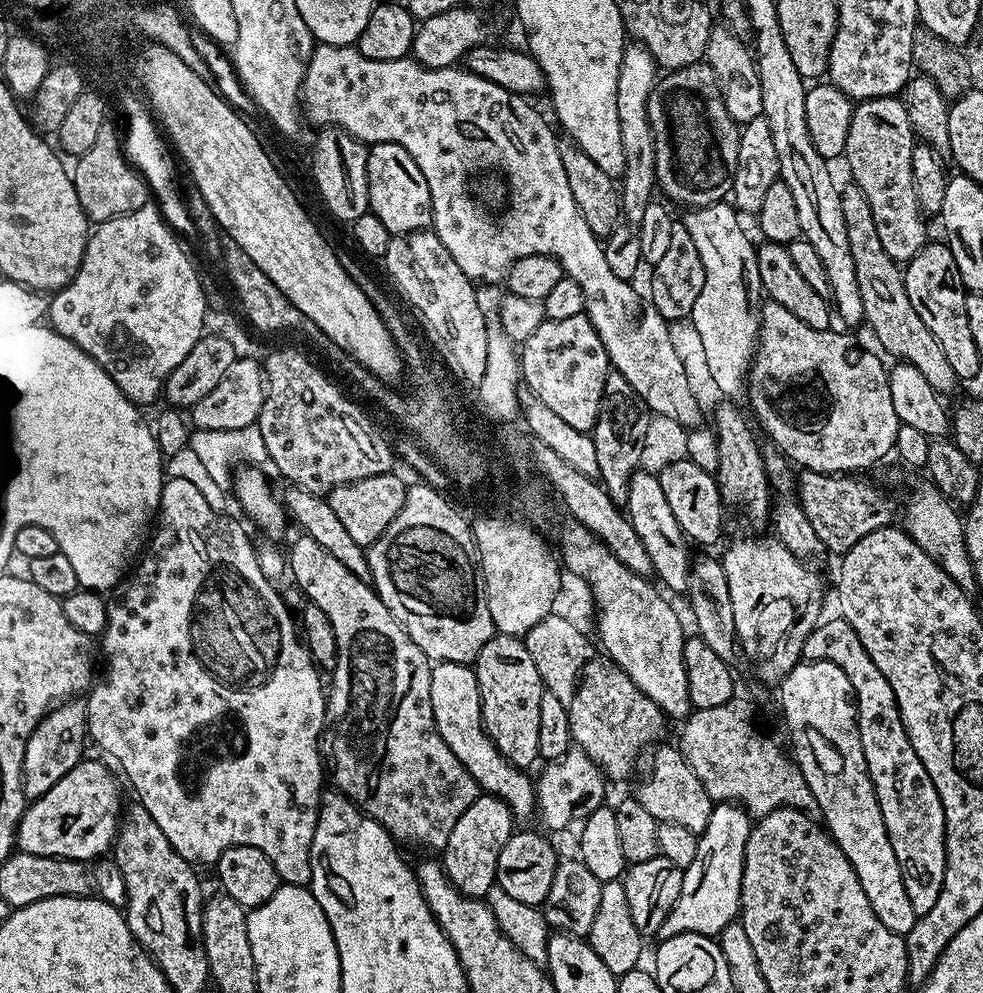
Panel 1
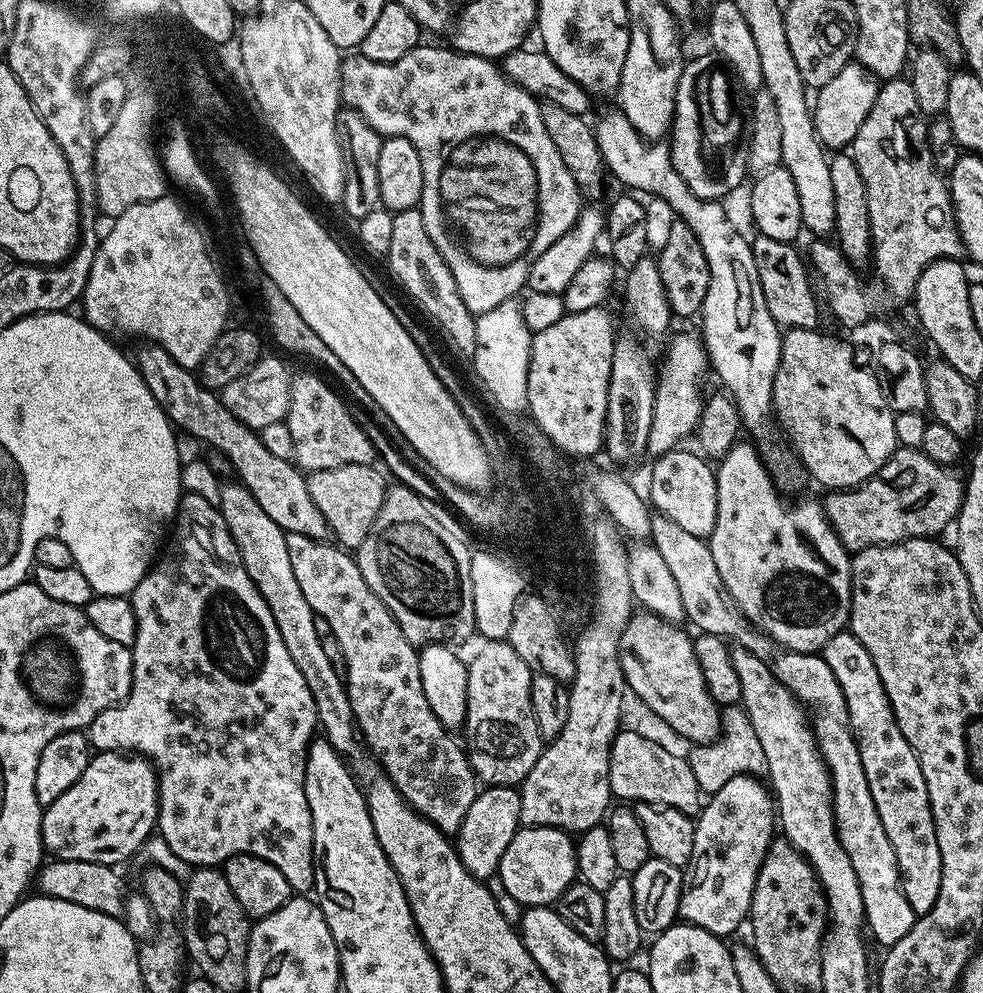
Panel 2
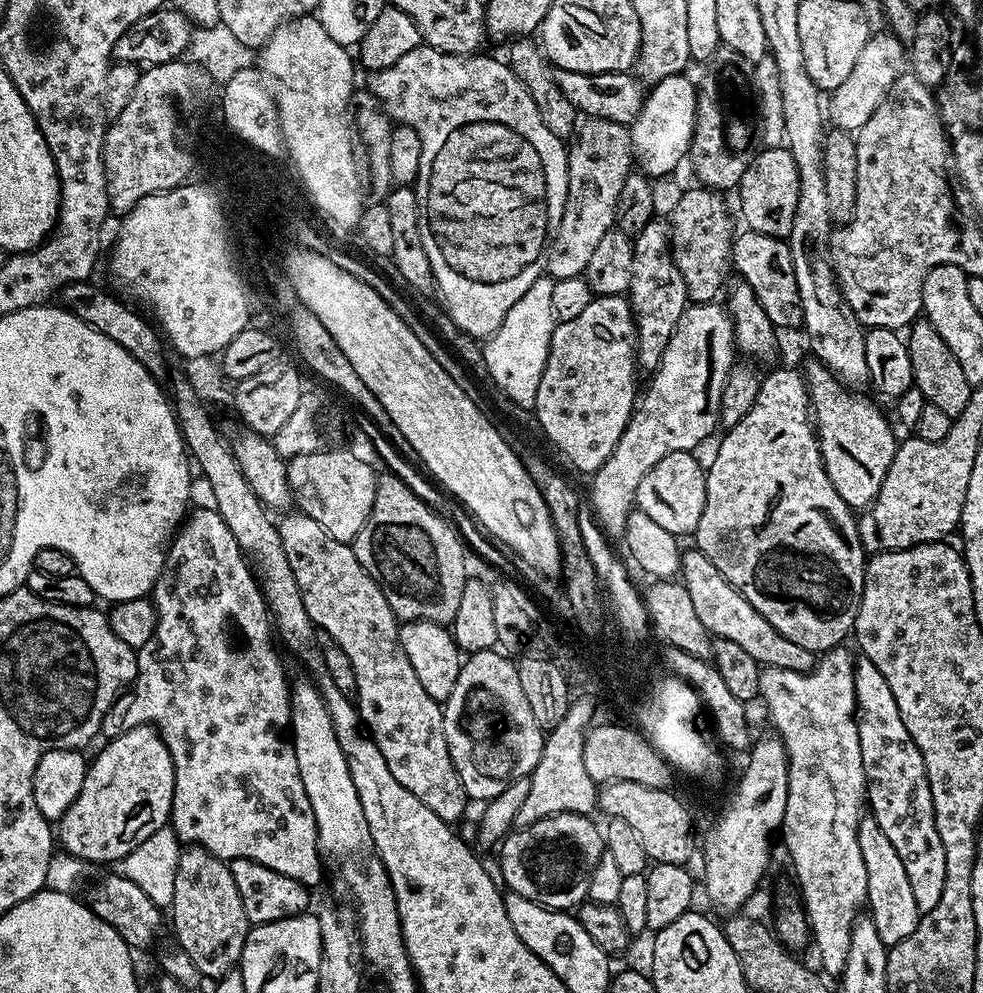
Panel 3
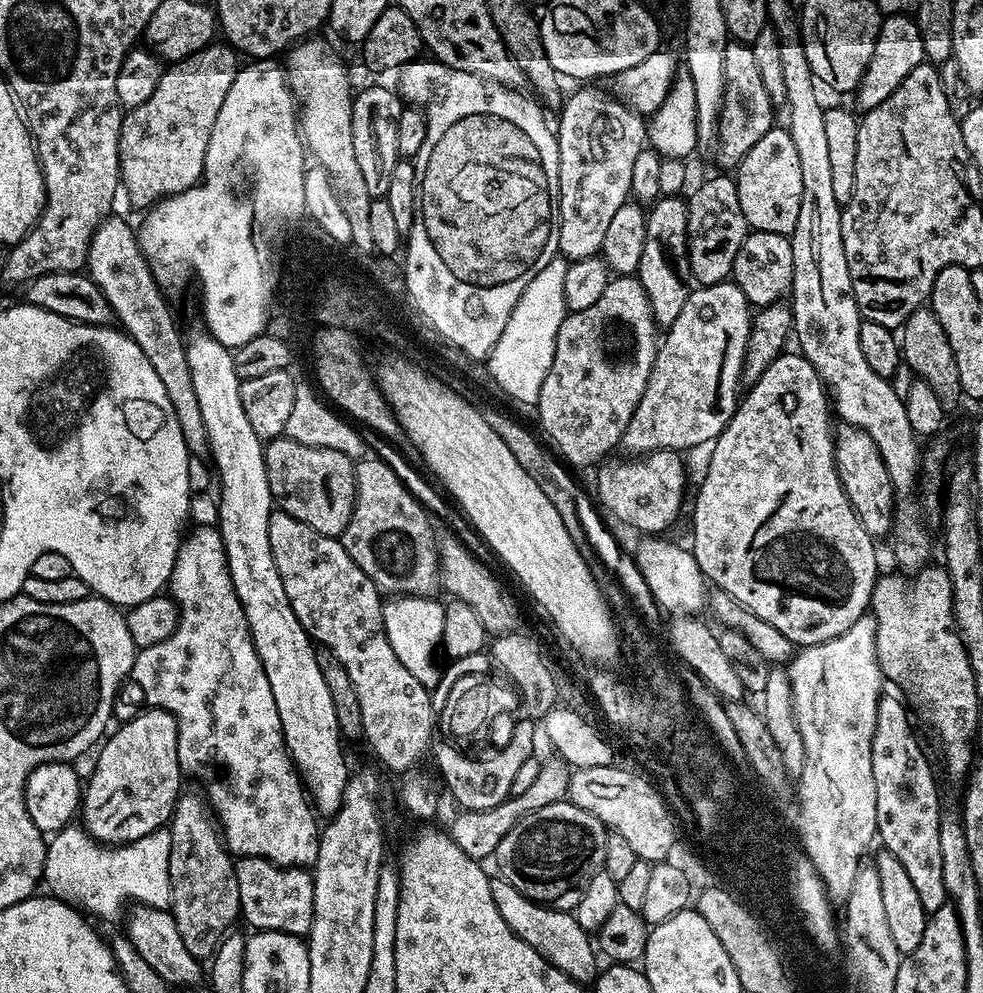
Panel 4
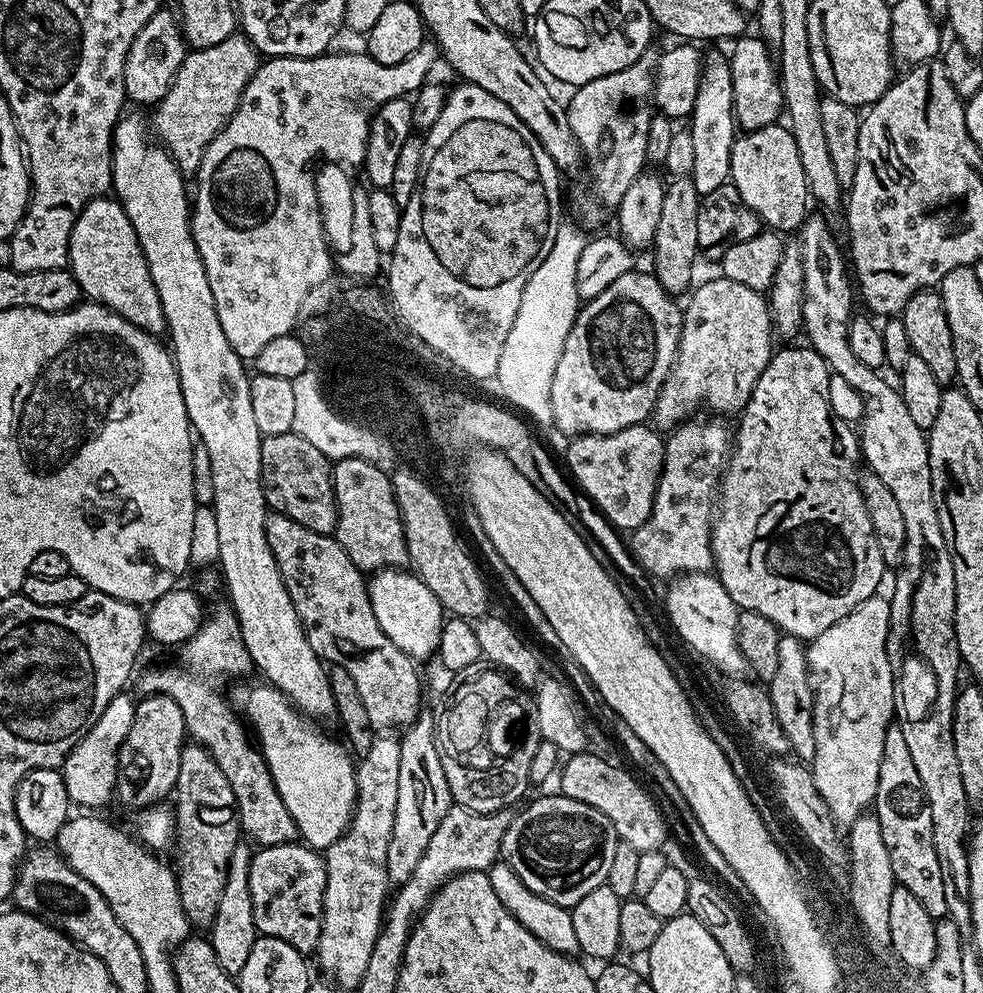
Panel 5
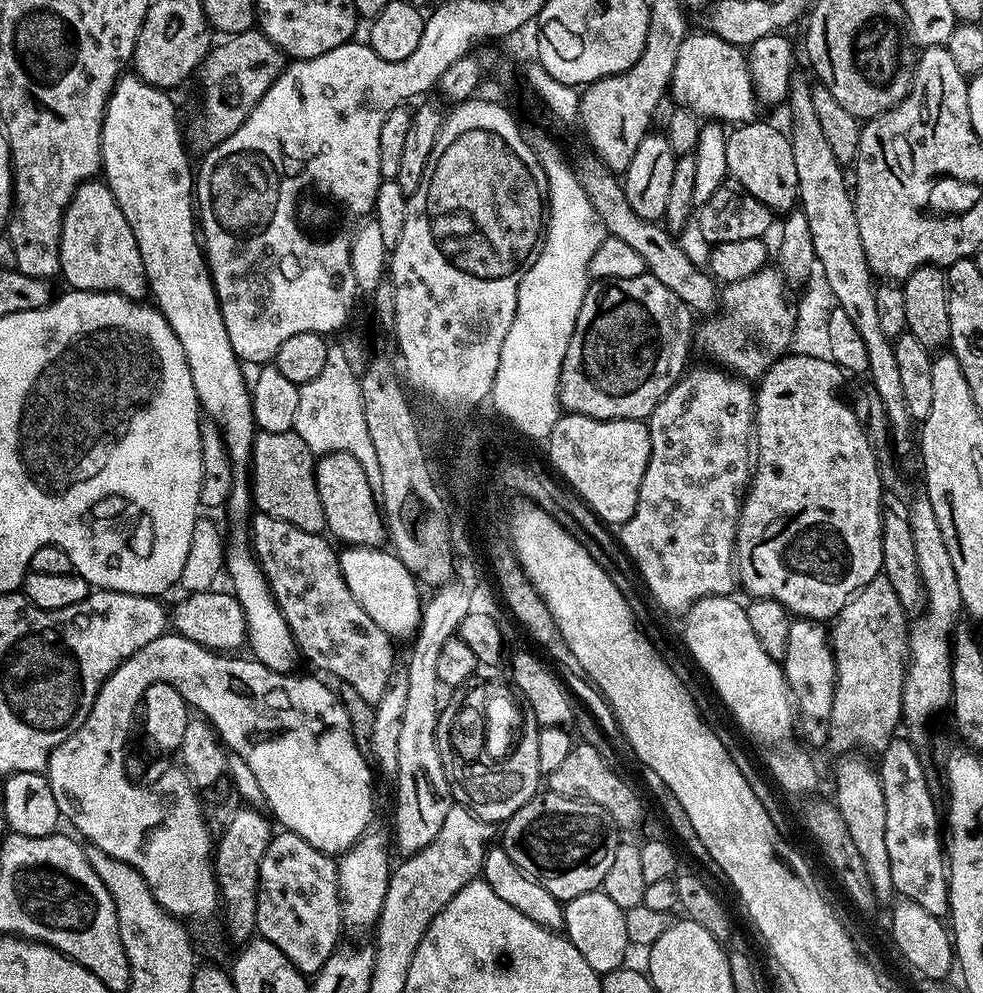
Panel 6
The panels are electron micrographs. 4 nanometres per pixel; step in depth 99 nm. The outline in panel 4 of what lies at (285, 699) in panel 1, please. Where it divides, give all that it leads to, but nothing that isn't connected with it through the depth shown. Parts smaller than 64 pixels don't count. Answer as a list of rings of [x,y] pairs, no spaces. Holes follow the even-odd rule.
[[[193,527],[193,532],[189,531],[181,539],[178,558],[174,562],[172,579],[170,581],[170,595],[176,602],[176,607],[180,609],[178,626],[166,642],[158,642],[149,648],[139,649],[136,653],[136,661],[132,667],[131,683],[136,683],[140,687],[140,692],[144,695],[144,704],[149,708],[161,708],[166,710],[175,720],[178,721],[178,762],[181,773],[185,777],[197,776],[204,783],[202,787],[203,795],[206,797],[213,813],[218,817],[219,827],[222,829],[225,845],[233,857],[257,856],[266,858],[275,864],[281,864],[283,868],[308,868],[315,865],[318,858],[318,846],[320,845],[321,829],[316,828],[317,813],[310,803],[302,785],[298,769],[292,763],[292,755],[288,752],[284,744],[284,731],[282,722],[278,718],[278,706],[274,706],[274,693],[270,690],[270,681],[266,679],[266,670],[262,670],[262,662],[254,650],[254,642],[250,638],[248,623],[244,617],[244,607],[238,602],[238,594],[234,590],[234,582],[230,578],[230,570],[226,562],[226,550],[220,537],[219,527]]]

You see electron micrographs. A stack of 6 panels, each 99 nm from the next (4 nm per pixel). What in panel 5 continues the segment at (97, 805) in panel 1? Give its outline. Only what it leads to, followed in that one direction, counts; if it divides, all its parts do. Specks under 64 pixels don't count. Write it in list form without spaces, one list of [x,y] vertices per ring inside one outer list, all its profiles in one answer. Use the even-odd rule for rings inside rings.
[[[144,696],[135,707],[137,717],[120,748],[120,770],[114,796],[128,808],[143,810],[159,805],[173,795],[178,782],[178,762],[186,743],[186,729],[182,706],[178,706],[174,698]]]

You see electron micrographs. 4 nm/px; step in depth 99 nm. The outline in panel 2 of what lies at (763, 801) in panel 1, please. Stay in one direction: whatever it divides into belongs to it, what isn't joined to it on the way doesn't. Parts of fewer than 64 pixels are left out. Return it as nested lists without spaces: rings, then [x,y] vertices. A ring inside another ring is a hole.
[[[727,705],[721,711],[721,731],[712,742],[695,745],[687,753],[688,765],[698,781],[701,793],[712,795],[721,789],[732,777],[741,775],[761,775],[766,769],[762,742],[749,722],[749,716],[741,705]]]

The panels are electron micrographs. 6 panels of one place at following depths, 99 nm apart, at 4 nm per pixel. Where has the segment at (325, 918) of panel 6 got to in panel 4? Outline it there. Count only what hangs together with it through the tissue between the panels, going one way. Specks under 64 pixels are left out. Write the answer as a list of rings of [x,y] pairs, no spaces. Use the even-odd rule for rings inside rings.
[[[242,856],[235,861],[236,877],[238,878],[238,898],[240,899],[240,915],[243,923],[249,924],[249,929],[258,932],[285,932],[291,936],[307,937],[310,926],[312,925],[312,915],[314,914],[314,882],[312,874],[308,868],[283,868],[281,864],[270,862],[266,858],[258,858],[257,856]]]

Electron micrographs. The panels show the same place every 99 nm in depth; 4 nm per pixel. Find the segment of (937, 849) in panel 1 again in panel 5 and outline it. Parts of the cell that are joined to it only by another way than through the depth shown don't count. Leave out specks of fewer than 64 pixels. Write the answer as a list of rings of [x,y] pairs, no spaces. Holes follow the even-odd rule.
[[[895,726],[889,728],[882,746],[874,815],[878,818],[878,826],[882,826],[882,842],[886,842],[897,885],[910,890],[932,920],[945,919],[948,914],[946,893],[942,870],[938,867],[938,854],[934,854],[934,830],[930,826],[926,790],[922,790],[922,778],[918,778],[918,770],[910,758],[910,749],[906,747],[906,738],[902,738],[902,730]]]

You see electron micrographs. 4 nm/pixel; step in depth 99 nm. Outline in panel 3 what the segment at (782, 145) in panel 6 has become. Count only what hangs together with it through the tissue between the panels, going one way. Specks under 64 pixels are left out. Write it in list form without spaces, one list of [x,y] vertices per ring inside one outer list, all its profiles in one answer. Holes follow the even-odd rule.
[[[787,147],[764,148],[746,166],[738,185],[740,212],[753,232],[787,238],[792,233],[794,214],[798,210],[798,166]]]

